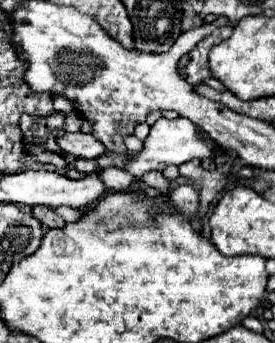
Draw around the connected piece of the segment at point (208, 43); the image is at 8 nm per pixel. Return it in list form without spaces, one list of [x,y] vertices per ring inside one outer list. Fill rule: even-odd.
[[[228,26],[228,28],[222,28],[222,30],[214,32],[214,34],[210,34],[210,36],[206,36],[206,38],[190,52],[190,60],[188,60],[188,64],[184,66],[184,70],[186,70],[186,80],[188,80],[190,84],[204,84],[204,80],[212,78],[212,72],[210,72],[210,68],[208,68],[208,52],[210,52],[212,46],[220,44],[220,42],[226,40],[230,34],[232,34],[232,28],[230,28],[230,26]]]

